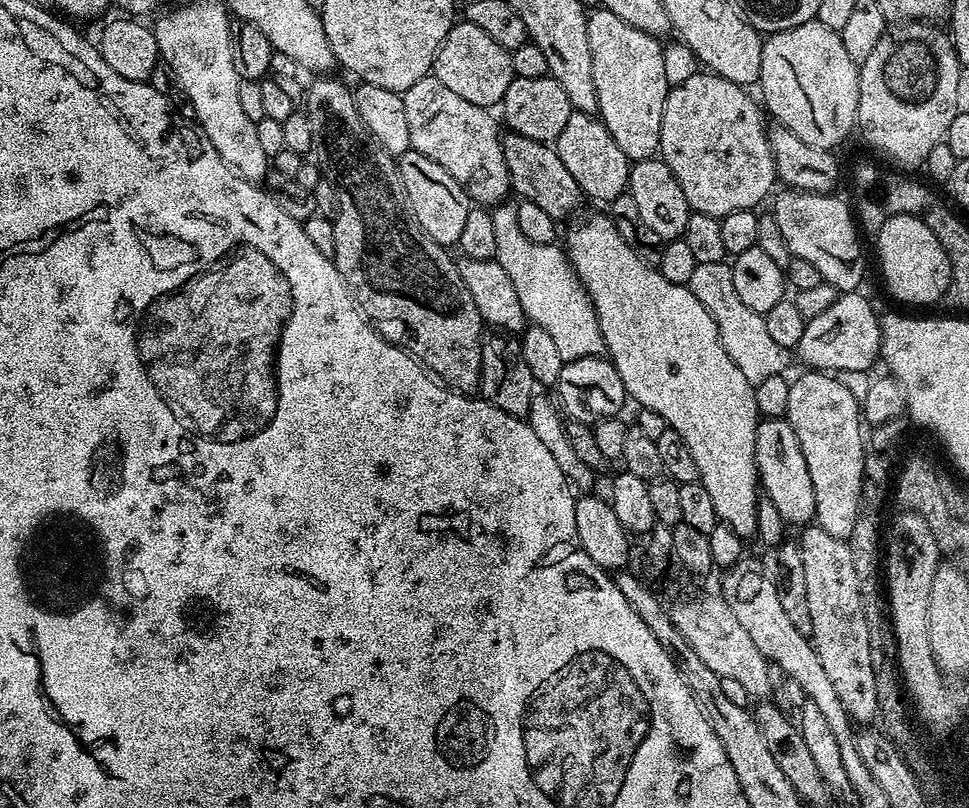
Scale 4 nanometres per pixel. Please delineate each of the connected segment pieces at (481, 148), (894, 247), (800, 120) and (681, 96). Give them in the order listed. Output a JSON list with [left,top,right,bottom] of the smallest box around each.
[[402,74,509,206],[874,216,952,304],[758,19,860,150],[659,70,777,218]]

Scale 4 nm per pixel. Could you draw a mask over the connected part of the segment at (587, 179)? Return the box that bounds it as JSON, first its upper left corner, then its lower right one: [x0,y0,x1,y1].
[554,114,630,202]

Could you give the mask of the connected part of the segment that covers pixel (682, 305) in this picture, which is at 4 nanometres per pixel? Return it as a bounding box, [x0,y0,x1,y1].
[566,214,762,538]

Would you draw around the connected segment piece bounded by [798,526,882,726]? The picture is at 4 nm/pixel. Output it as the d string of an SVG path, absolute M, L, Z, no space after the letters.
M808 526L801 532L804 533L801 534L800 540L798 539L798 547L802 562L805 564L806 594L809 595L810 619L813 626L810 639L816 648L823 668L826 669L830 683L834 685L834 690L838 690L838 698L849 717L857 725L871 725L871 720L876 715L881 715L882 701L878 696L878 682L872 661L873 652L870 650L866 617L863 613L862 594L859 593L857 571L854 570L850 546L847 539L834 538L834 534L826 534L826 530L822 530L819 526Z

